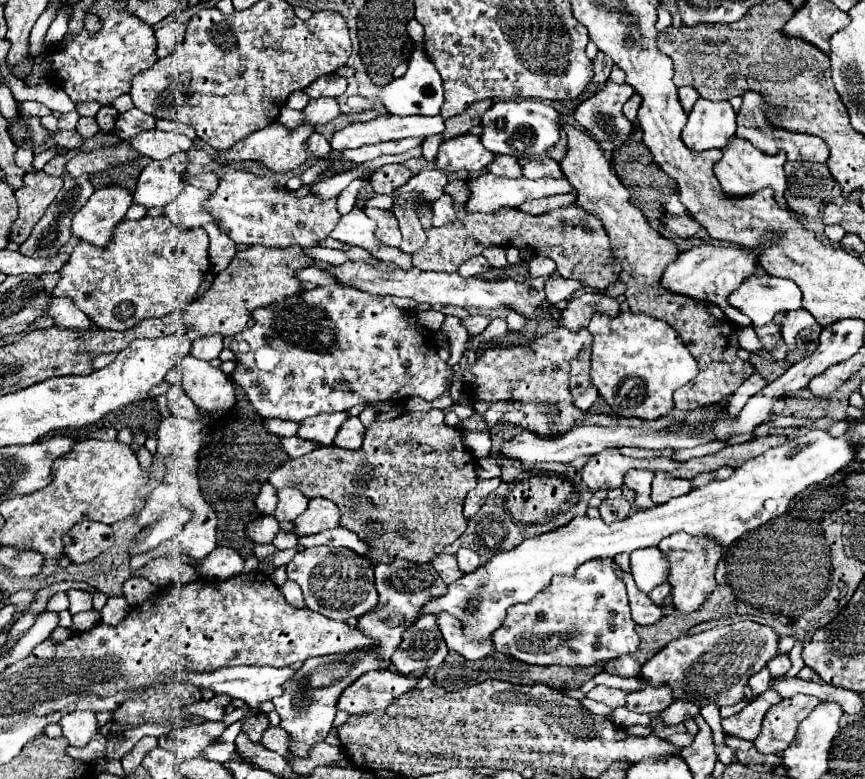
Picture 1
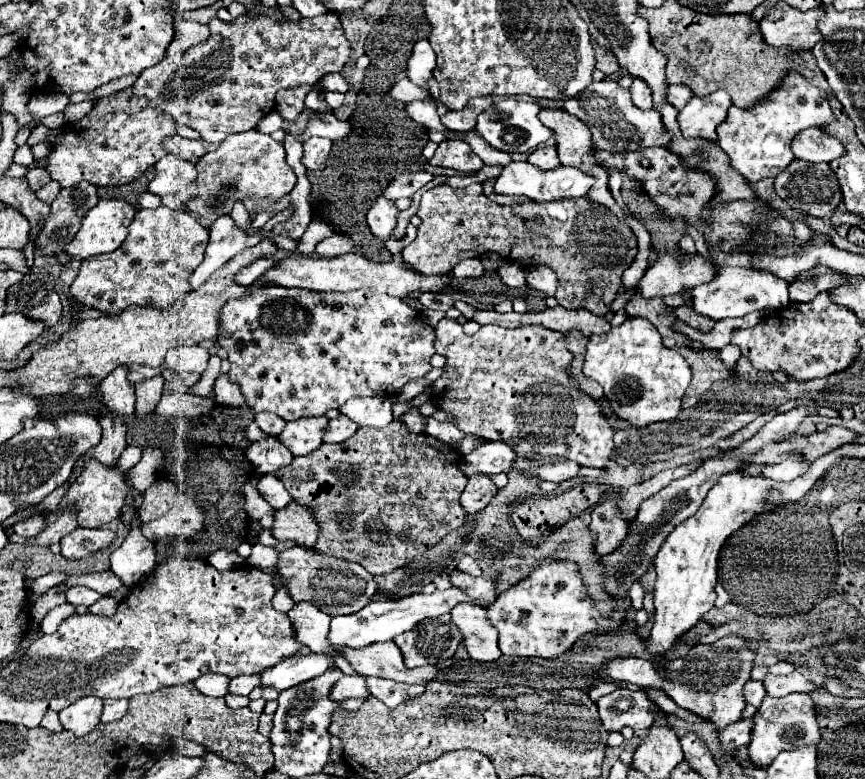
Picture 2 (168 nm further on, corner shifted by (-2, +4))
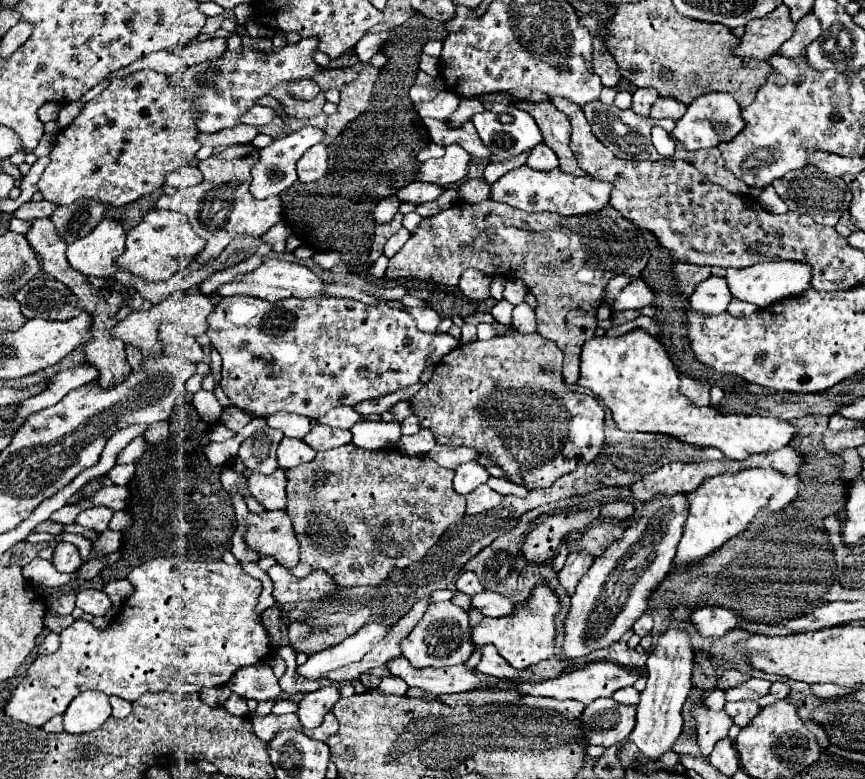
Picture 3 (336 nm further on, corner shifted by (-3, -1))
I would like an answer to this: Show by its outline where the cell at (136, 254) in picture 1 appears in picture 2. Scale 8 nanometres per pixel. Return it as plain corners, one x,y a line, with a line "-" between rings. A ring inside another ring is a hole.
159,206
155,210
137,210
125,242
117,250
113,250
111,254
101,254
81,260
79,274
69,286
67,296
71,302
85,304
87,308
97,308
107,316
119,316
129,306
169,308
171,304
183,300
191,292
187,278
203,262
207,242
209,242
209,230
203,228
199,220
193,214
189,214
185,208
171,210
167,206

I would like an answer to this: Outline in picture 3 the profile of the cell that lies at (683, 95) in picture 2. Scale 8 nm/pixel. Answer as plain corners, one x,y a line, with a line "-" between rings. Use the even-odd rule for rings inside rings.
658,99
654,105
652,105
652,111
650,111
650,117
652,119
674,119
678,121
682,115
686,113
686,105
682,105
680,101
674,101
674,99

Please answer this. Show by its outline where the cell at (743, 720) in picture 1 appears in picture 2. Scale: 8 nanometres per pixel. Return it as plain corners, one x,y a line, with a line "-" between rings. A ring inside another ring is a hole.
753,716
729,724
727,728
723,728
723,730
719,732
719,740
721,740
723,750
727,750
729,754
735,754
735,748
737,748
737,746
749,744
751,732
753,732

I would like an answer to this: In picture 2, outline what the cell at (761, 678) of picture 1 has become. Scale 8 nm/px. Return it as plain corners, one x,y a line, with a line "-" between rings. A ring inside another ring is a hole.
749,680
745,684
745,700
747,700
747,704
753,704
755,708
759,708
761,700
765,698
765,694
767,694
767,690
765,690
765,686
761,682

